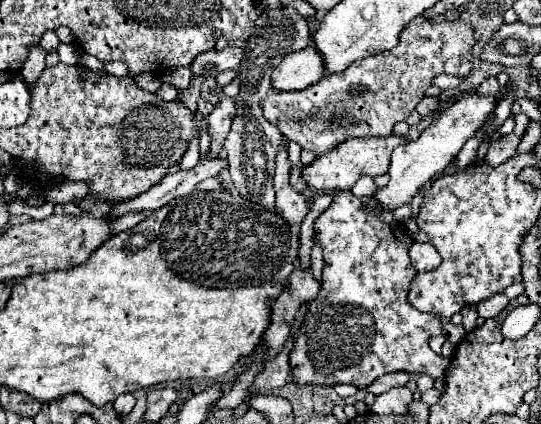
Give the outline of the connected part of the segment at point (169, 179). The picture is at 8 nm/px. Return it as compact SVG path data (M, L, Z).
M218 158L218 160L198 162L190 170L178 170L176 174L166 174L150 190L130 198L130 200L116 202L106 216L108 218L118 218L118 216L124 216L128 212L154 212L154 210L166 206L170 200L190 194L196 188L198 182L202 182L202 180L206 180L210 176L218 176L218 172L224 166L226 166L226 160Z

